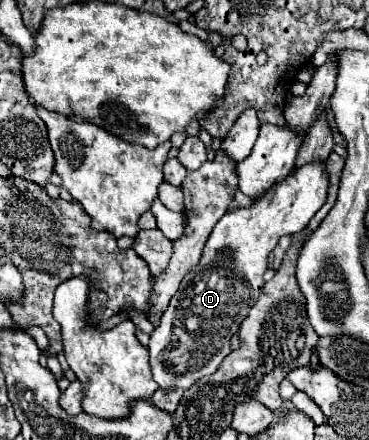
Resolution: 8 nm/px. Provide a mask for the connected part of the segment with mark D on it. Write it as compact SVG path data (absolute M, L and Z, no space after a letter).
M308 163L300 167L298 171L290 173L282 183L274 185L270 193L264 197L254 199L254 203L248 209L234 209L228 211L212 229L200 263L182 279L182 285L178 287L178 293L170 299L168 309L162 313L158 325L150 333L150 367L154 381L168 389L168 387L178 387L178 389L188 389L194 385L200 377L206 377L210 373L216 373L224 357L232 353L230 339L238 331L242 319L248 315L250 307L258 301L258 295L262 293L264 285L264 271L268 269L268 253L278 245L278 239L284 235L294 235L302 231L308 221L316 215L316 211L326 203L328 195L328 171L324 163Z

